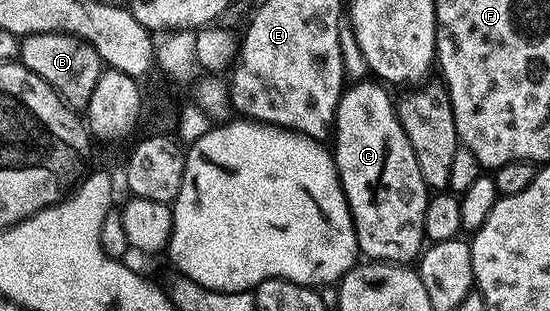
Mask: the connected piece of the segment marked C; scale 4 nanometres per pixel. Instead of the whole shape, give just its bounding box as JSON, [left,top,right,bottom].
[332,79,428,266]

